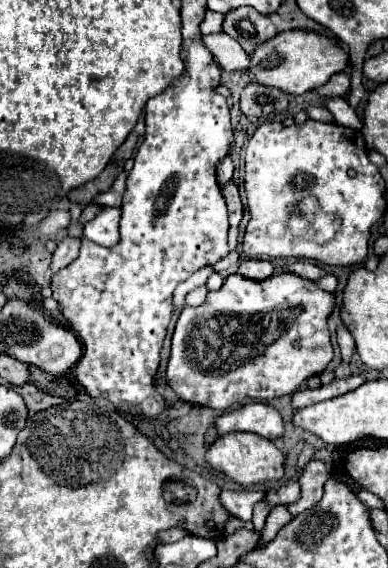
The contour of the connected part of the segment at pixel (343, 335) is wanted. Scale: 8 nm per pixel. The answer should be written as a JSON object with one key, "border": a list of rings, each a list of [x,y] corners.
{"border":[[[343,325],[337,327],[337,343],[341,349],[342,361],[347,363],[355,351],[355,341],[353,341],[353,335]]]}

